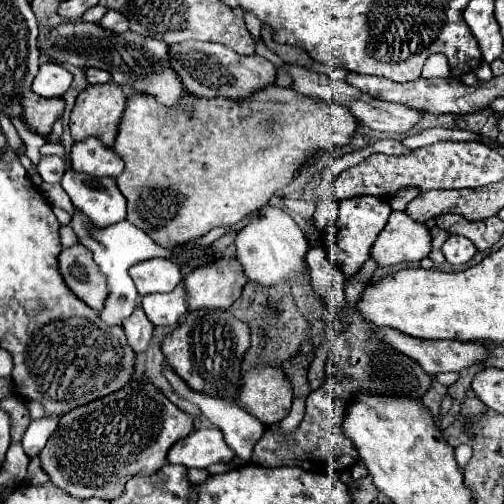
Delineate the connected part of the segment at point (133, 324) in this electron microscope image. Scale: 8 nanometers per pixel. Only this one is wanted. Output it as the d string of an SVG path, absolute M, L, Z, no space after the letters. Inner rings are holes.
M138 305L136 311L122 323L124 331L126 331L126 337L128 337L128 343L130 347L136 351L136 353L142 353L146 351L150 339L152 339L152 329L154 325L148 321L148 317L144 315L144 309Z

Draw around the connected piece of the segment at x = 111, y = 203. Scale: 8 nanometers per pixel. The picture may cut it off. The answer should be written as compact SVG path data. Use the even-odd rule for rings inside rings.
M66 171L62 187L70 195L74 207L84 211L98 227L108 227L126 219L126 199L116 187L114 177L90 177Z

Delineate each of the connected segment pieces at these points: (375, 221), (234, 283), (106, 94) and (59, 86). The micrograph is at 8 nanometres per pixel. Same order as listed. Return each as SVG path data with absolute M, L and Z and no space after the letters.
M370 195L354 197L340 201L338 219L324 231L324 249L328 251L328 259L342 271L346 279L360 273L366 253L370 253L372 243L387 223L392 208L388 199L381 199Z
M224 257L220 263L208 263L208 267L196 267L196 271L190 271L184 279L190 309L228 309L240 297L246 283L248 279L244 279L236 257Z
M88 85L76 99L70 115L70 131L74 141L82 141L90 135L102 139L104 145L112 147L118 123L124 115L126 93L114 85Z
M46 61L32 83L32 91L42 97L62 97L72 83L72 73L58 63Z

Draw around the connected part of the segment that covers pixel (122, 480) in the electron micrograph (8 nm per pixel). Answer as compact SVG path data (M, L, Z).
M132 383L124 389L96 399L84 407L72 409L64 417L60 417L56 431L48 439L46 447L40 451L40 455L30 459L25 477L26 484L39 486L50 479L52 485L56 485L66 495L74 495L74 499L88 499L88 497L100 497L106 501L118 499L124 493L124 485L134 475L154 475L154 471L162 469L166 461L168 449L188 437L194 431L192 417L184 411L180 411L172 401L168 401L160 389L146 383Z

